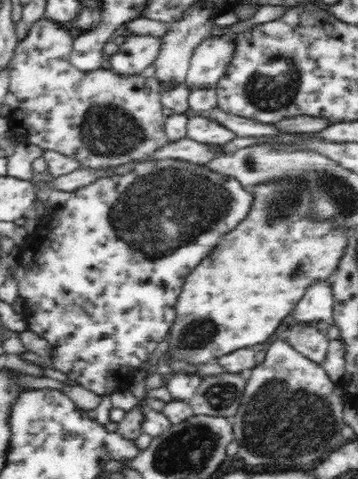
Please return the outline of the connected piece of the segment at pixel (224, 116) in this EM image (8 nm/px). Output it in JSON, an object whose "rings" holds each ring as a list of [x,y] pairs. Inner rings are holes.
{"rings":[[[188,105],[186,111],[183,113],[187,114],[189,117],[205,115],[219,122],[221,125],[232,129],[236,135],[261,135],[261,133],[275,133],[277,130],[273,124],[261,123],[260,121],[245,117],[244,115],[225,112],[225,110],[219,108],[219,105],[201,113],[195,112],[195,110]]]}

